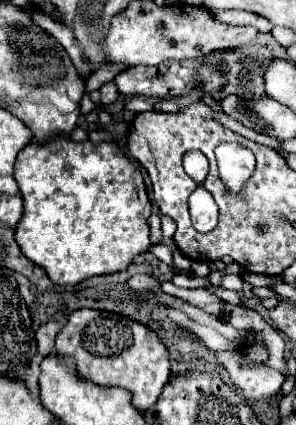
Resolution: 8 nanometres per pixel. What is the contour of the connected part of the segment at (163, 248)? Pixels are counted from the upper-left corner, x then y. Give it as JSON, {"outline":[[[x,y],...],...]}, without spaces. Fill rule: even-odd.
{"outline":[[[162,239],[158,245],[154,245],[150,251],[160,259],[160,261],[164,261],[164,263],[168,263],[170,265],[170,269],[175,273],[179,274],[180,271],[175,267],[172,259],[172,251],[176,249],[176,245],[174,245],[174,241],[172,239]]]}

